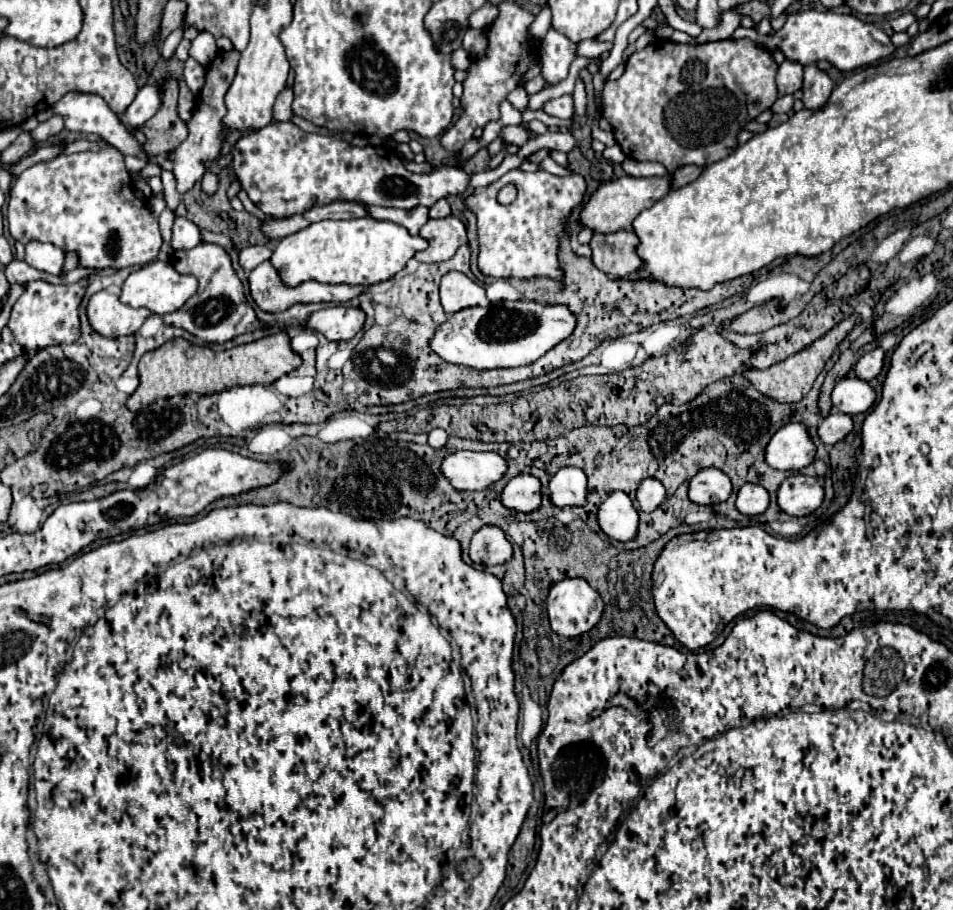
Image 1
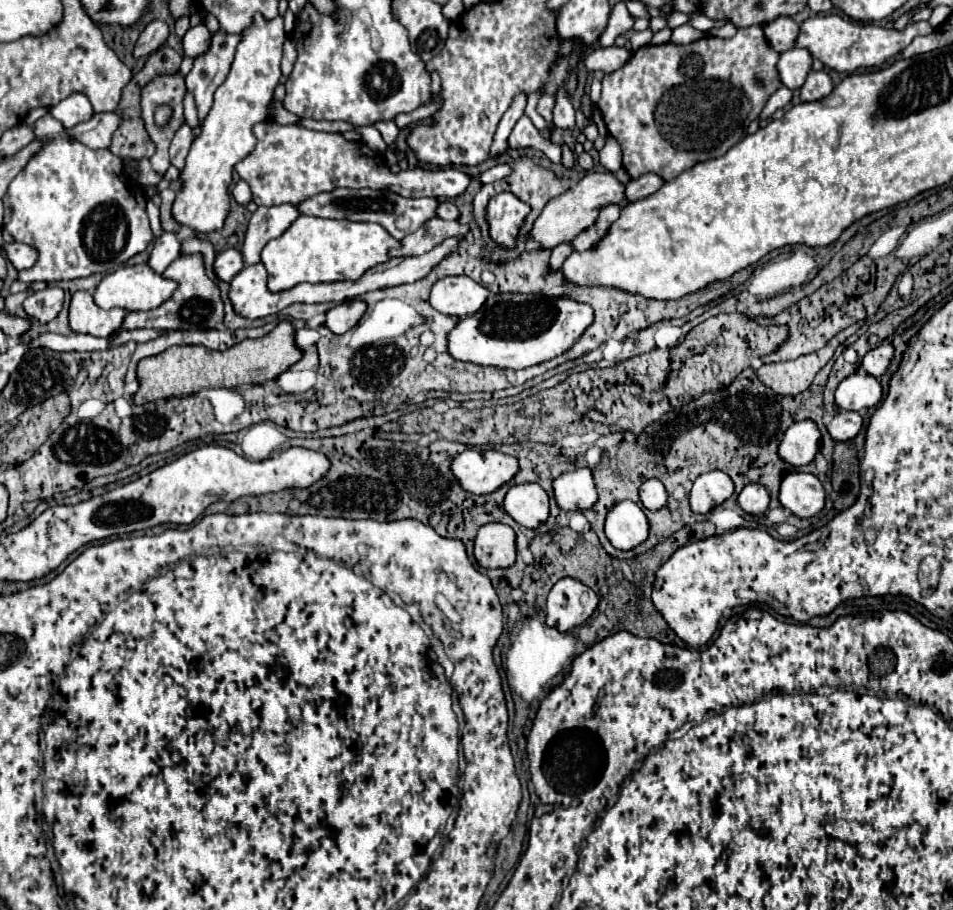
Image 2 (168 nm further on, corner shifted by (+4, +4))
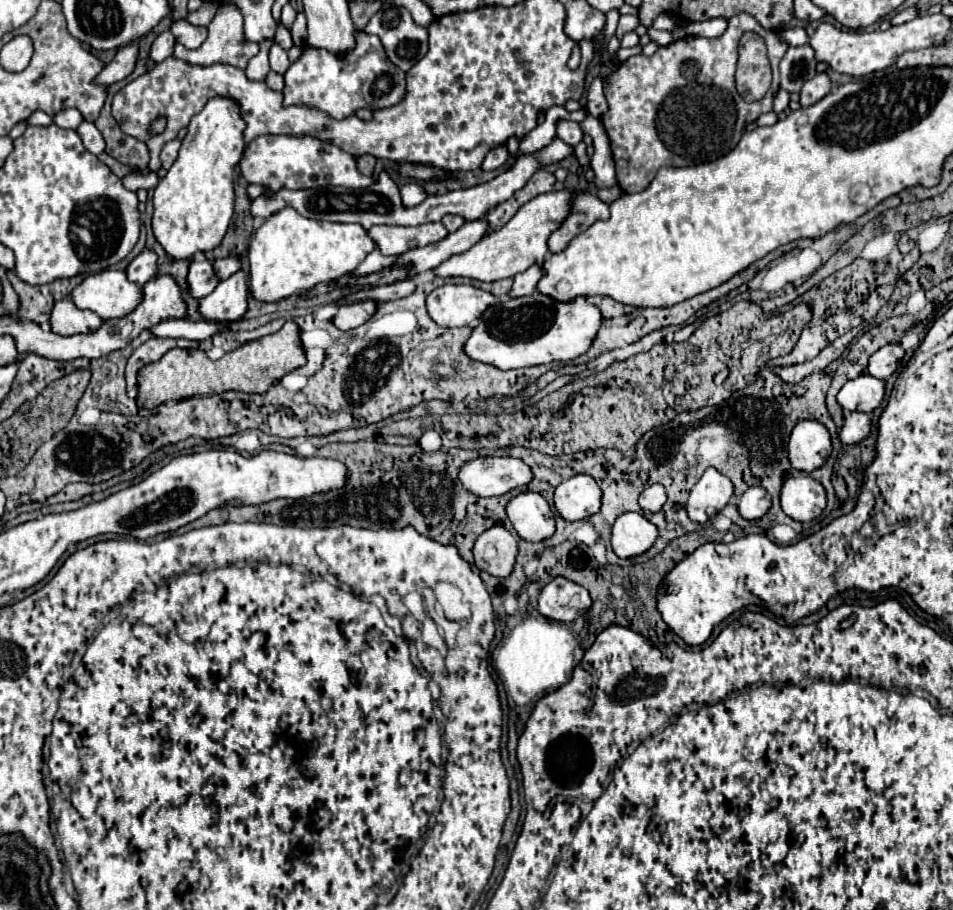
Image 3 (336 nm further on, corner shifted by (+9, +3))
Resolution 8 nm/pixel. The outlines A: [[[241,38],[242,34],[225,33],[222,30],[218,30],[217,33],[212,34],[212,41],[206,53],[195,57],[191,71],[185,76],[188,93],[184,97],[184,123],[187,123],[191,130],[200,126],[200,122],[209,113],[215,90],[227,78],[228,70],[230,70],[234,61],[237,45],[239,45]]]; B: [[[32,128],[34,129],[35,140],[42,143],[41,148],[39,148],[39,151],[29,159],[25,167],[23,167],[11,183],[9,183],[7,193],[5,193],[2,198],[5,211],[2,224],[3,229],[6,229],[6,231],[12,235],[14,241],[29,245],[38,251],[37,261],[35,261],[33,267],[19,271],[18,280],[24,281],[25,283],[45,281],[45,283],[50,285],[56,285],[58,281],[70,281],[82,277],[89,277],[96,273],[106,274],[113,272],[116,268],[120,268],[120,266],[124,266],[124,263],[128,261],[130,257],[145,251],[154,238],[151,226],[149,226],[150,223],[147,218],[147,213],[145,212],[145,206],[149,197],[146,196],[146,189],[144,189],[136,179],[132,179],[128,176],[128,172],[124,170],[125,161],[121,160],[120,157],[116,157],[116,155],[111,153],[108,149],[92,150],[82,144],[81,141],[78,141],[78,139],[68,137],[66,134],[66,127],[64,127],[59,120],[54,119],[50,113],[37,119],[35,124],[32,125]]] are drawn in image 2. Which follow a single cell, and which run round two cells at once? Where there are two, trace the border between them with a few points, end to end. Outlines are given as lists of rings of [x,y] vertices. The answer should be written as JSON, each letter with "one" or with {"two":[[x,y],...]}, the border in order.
{"A":{"two":[[188,92],[194,100],[196,113],[200,121]]},"B":"one"}

